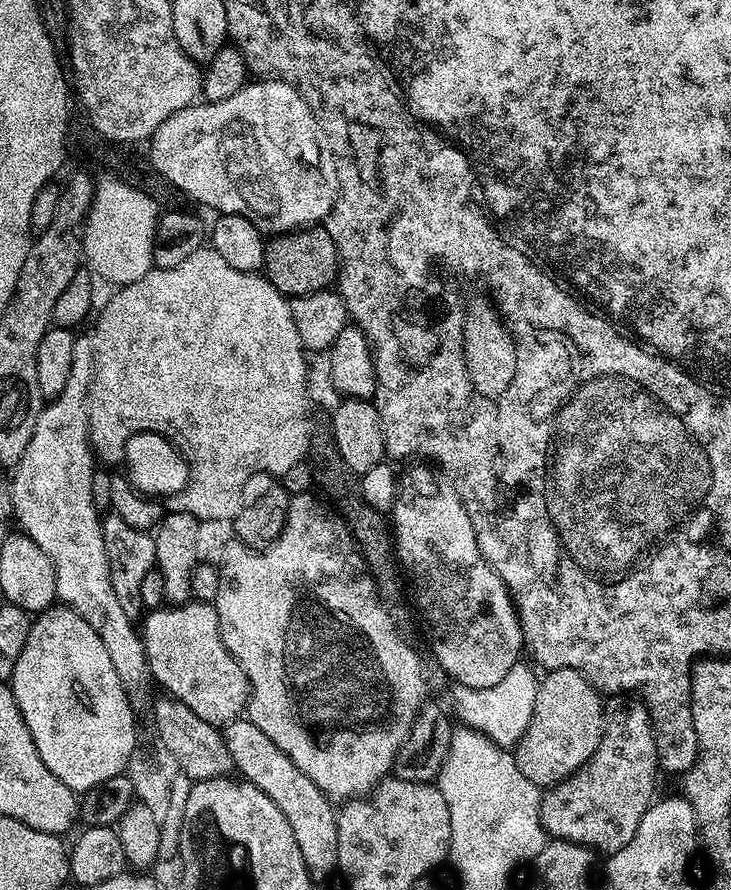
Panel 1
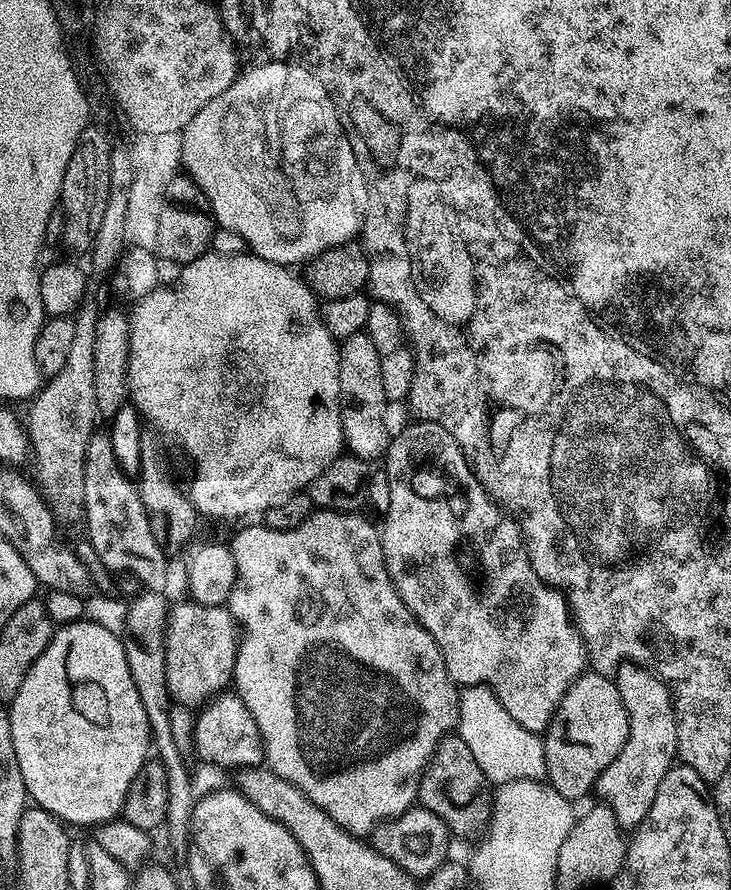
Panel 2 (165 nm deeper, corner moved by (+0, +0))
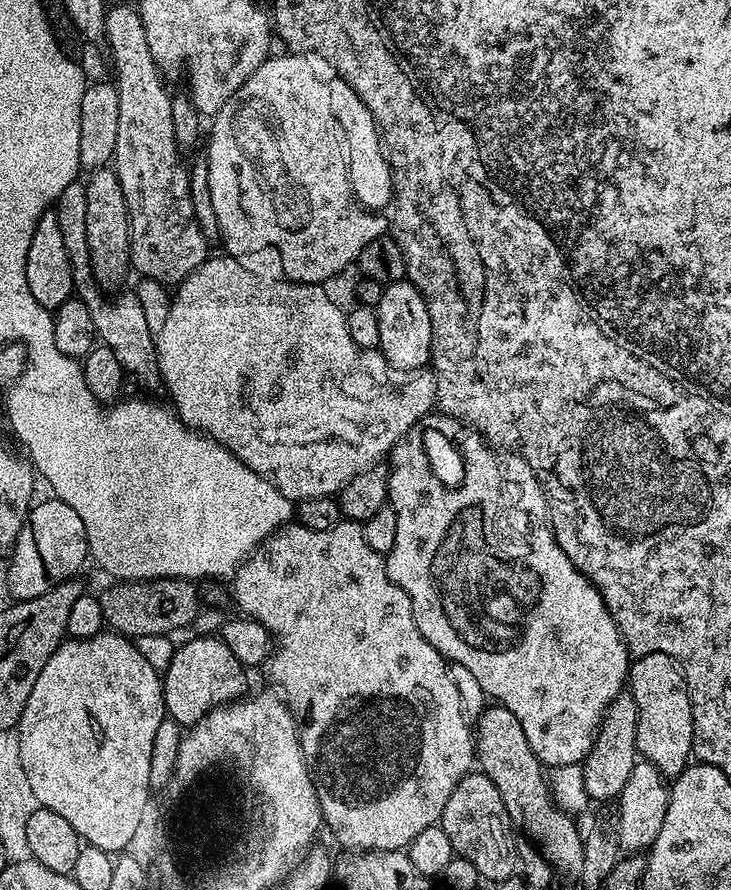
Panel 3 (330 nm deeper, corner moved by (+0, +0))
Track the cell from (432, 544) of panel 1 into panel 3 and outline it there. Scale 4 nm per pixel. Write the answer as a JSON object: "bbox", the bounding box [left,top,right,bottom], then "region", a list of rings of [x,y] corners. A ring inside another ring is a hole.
{"bbox":[384,414,630,770],"region":[[[443,414],[423,416],[405,436],[397,440],[390,453],[391,460],[388,468],[388,504],[398,518],[398,531],[394,546],[386,553],[384,565],[393,582],[410,598],[414,622],[418,630],[422,630],[422,638],[426,638],[426,642],[430,642],[430,646],[434,646],[434,650],[438,650],[445,660],[466,666],[470,674],[478,678],[485,697],[492,699],[493,696],[499,707],[510,710],[510,714],[518,718],[526,734],[526,742],[530,742],[530,750],[534,750],[541,764],[553,770],[567,764],[581,763],[596,740],[596,729],[600,727],[608,708],[625,691],[630,657],[602,594],[591,580],[587,580],[573,566],[570,558],[566,558],[562,546],[558,546],[556,535],[552,532],[548,497],[535,470],[524,457],[514,452],[493,450],[484,437],[465,421]]]}

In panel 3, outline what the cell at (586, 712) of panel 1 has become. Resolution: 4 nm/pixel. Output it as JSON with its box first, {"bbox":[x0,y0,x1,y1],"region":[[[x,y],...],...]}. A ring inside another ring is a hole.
{"bbox":[582,694,638,801],"region":[[[621,694],[611,704],[600,727],[596,729],[596,740],[582,761],[585,778],[585,789],[593,801],[613,800],[630,782],[630,774],[634,770],[638,753],[636,751],[636,735],[638,734],[638,710],[631,694]]]}

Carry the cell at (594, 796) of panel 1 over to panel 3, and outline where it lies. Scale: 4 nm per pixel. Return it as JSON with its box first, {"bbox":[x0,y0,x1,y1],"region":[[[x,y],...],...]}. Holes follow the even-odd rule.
{"bbox":[626,652,692,776],"region":[[[661,652],[635,657],[628,669],[626,684],[638,710],[637,753],[650,761],[661,776],[679,776],[692,756],[692,703],[679,664]]]}

